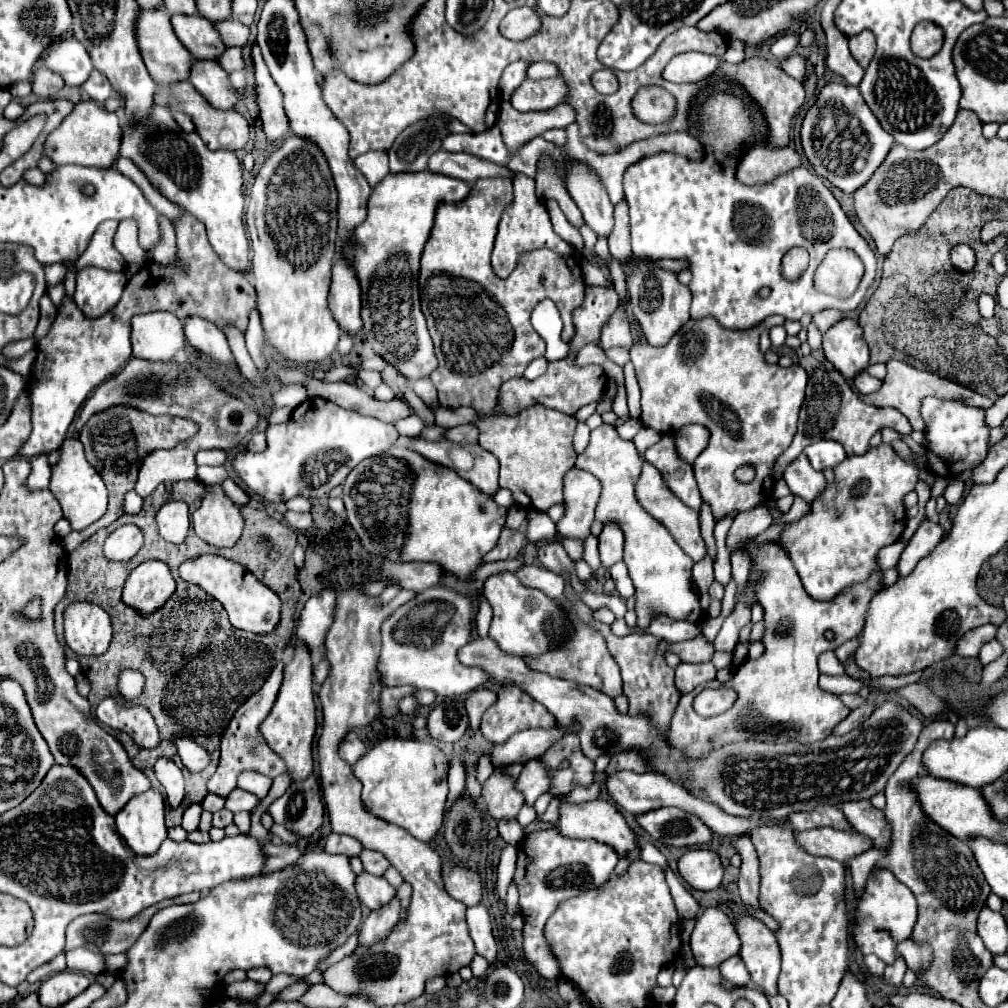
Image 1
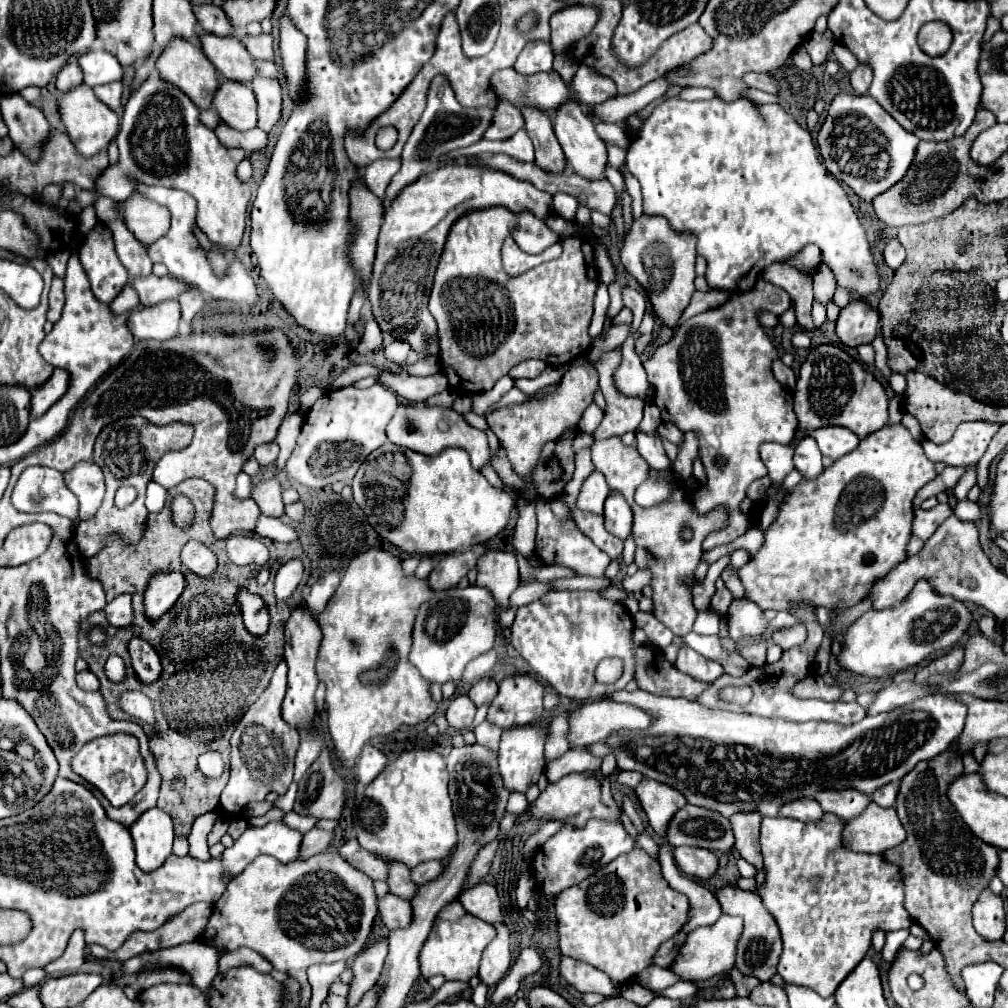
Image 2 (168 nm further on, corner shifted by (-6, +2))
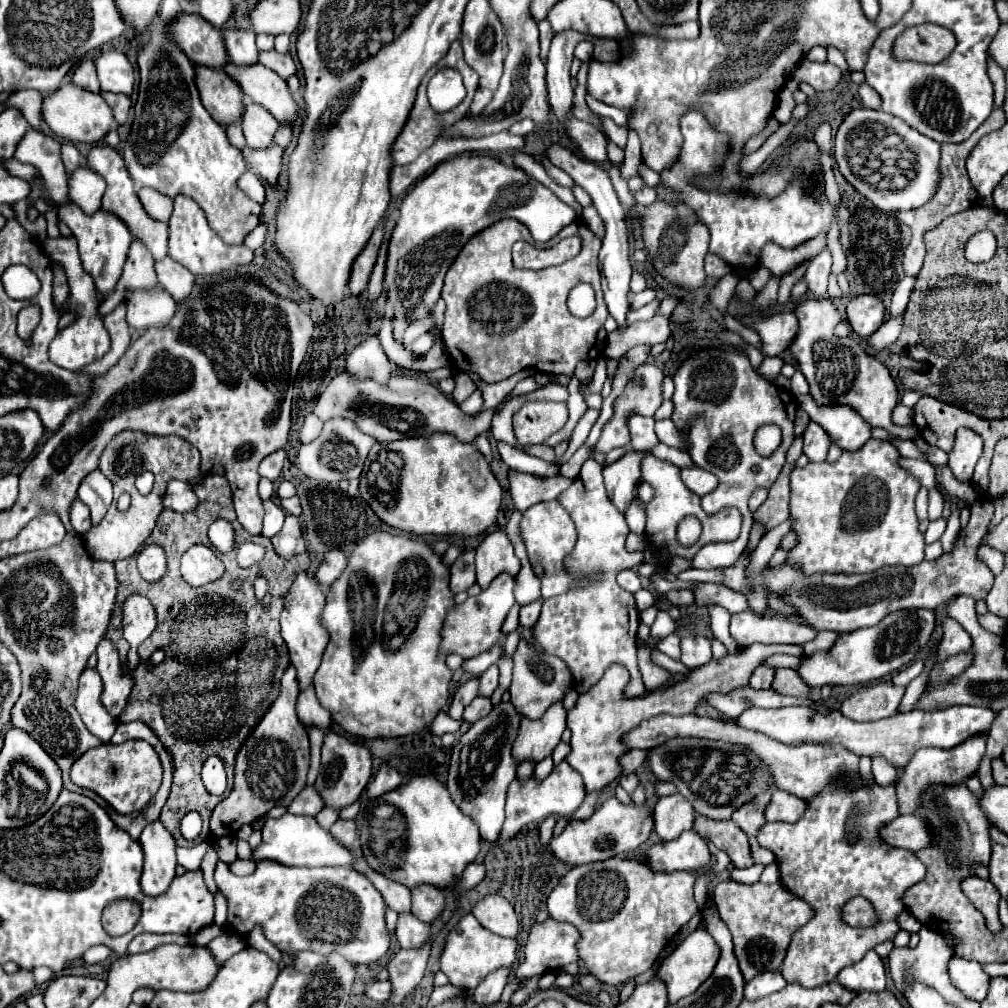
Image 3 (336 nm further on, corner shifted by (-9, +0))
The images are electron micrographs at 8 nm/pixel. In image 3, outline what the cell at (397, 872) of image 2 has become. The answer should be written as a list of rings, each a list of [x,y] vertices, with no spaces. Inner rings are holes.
[[[419,886],[413,890],[413,914],[425,922],[431,924],[439,914],[443,914],[445,906],[445,892],[433,888],[433,886]]]

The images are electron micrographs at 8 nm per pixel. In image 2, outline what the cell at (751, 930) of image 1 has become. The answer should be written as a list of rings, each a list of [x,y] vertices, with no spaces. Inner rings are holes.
[[[726,886],[726,888],[722,888],[722,890],[716,892],[716,898],[718,898],[724,914],[742,916],[742,920],[744,920],[744,932],[740,936],[738,954],[736,954],[736,968],[740,972],[744,972],[744,968],[746,968],[758,980],[772,980],[776,976],[776,964],[780,960],[782,940],[780,940],[780,932],[778,932],[776,920],[762,906],[760,896],[756,892],[744,892],[740,888]]]

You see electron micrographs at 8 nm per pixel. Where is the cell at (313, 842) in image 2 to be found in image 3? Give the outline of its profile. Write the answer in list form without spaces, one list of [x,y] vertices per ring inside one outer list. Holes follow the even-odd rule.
[[[337,820],[337,822],[331,826],[331,834],[333,834],[341,844],[351,846],[351,844],[359,838],[359,828],[357,828],[357,822],[355,822],[355,820]]]

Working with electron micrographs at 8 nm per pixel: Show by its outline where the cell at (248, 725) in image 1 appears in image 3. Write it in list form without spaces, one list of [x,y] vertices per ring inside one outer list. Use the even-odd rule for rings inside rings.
[[[289,666],[281,678],[281,694],[257,724],[257,732],[243,744],[235,764],[235,786],[227,800],[219,802],[211,814],[211,836],[235,836],[243,824],[251,824],[265,816],[273,806],[289,806],[305,788],[309,772],[309,738],[307,728],[299,722],[295,704],[299,696],[295,666]]]

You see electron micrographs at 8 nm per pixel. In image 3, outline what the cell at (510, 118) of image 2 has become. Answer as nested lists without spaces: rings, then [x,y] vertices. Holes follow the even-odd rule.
[[[523,118],[523,120],[519,120],[517,124],[513,124],[513,126],[509,128],[509,132],[511,132],[511,134],[517,134],[517,136],[525,136],[525,134],[531,134],[533,128],[535,128],[535,122],[531,122],[529,118]]]

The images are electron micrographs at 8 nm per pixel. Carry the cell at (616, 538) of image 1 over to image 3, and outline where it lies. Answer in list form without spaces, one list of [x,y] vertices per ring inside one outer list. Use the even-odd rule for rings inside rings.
[[[627,450],[625,456],[603,468],[609,498],[621,512],[625,512],[627,504],[635,498],[635,488],[641,480],[641,460],[645,456],[645,452]]]

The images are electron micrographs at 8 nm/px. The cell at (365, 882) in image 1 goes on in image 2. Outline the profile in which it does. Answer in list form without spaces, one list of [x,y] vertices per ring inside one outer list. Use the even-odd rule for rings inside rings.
[[[390,892],[384,898],[378,898],[378,914],[388,930],[406,928],[412,920],[410,902],[400,900],[400,896],[392,896]]]

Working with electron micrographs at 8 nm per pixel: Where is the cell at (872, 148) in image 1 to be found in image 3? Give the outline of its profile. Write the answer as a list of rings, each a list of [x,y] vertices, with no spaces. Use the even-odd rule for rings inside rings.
[[[853,110],[835,136],[835,160],[841,174],[885,212],[915,210],[931,200],[941,178],[939,158],[939,142],[919,134],[909,124],[883,110]]]

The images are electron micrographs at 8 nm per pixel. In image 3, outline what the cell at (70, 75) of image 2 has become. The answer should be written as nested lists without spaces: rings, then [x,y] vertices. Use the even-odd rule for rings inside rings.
[[[85,60],[85,62],[73,72],[71,80],[73,80],[77,86],[89,90],[89,92],[99,92],[99,90],[101,90],[101,88],[99,88],[99,80],[97,80],[95,60]]]

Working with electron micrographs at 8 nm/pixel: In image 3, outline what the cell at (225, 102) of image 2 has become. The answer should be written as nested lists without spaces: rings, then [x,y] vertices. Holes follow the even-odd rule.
[[[247,104],[241,126],[243,126],[249,148],[259,150],[259,148],[267,148],[275,144],[273,136],[279,130],[279,122],[271,116],[271,112],[263,110],[263,106]]]

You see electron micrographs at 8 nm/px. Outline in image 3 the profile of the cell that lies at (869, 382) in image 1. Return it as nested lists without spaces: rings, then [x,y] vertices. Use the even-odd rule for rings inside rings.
[[[903,314],[897,318],[889,318],[875,334],[869,336],[869,344],[877,350],[889,346],[901,334],[901,326],[903,326]]]

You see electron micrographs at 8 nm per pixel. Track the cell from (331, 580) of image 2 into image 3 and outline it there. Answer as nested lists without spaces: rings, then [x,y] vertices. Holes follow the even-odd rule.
[[[329,550],[317,568],[317,580],[323,586],[331,586],[347,566],[347,558],[341,550]]]

